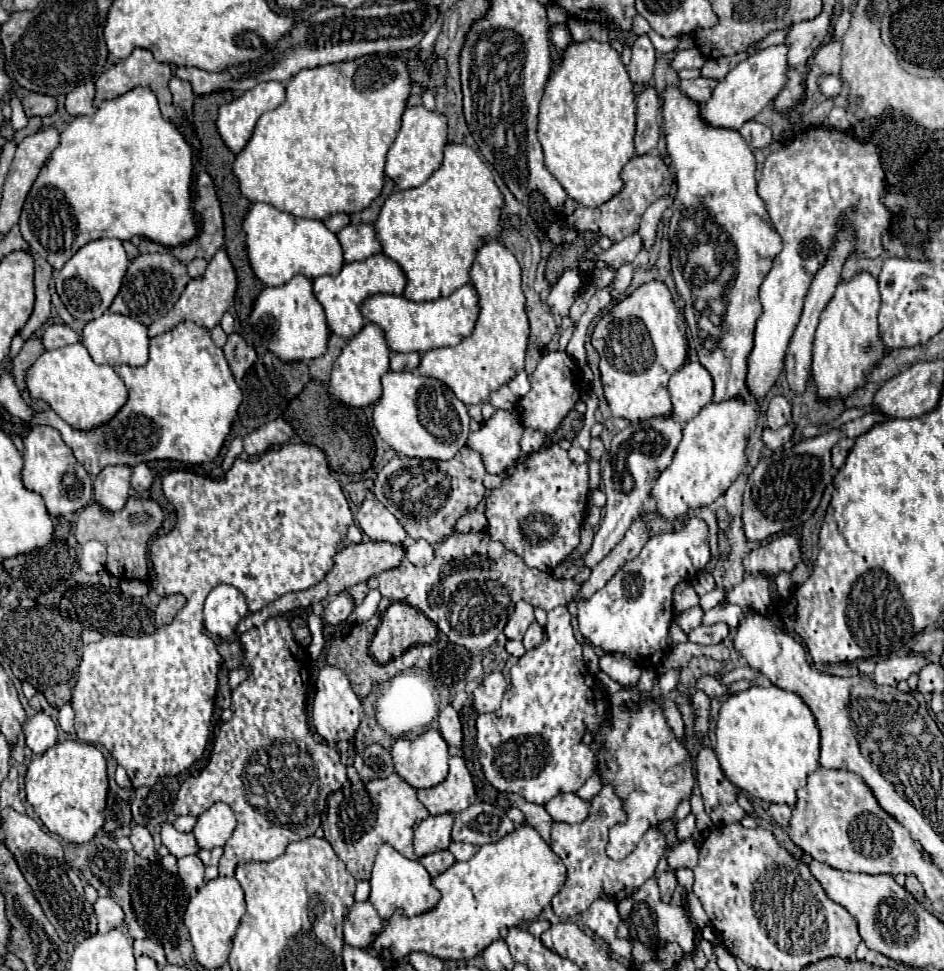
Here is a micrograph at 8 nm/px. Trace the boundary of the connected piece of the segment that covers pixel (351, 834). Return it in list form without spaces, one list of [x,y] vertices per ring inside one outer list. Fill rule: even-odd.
[[[391,773],[385,779],[367,781],[367,783],[363,781],[347,783],[335,795],[335,799],[333,795],[329,795],[327,809],[329,813],[323,823],[325,839],[333,845],[337,857],[347,865],[349,873],[357,881],[361,879],[367,881],[371,877],[373,855],[377,853],[381,843],[389,843],[395,851],[399,851],[407,859],[415,859],[413,829],[421,821],[421,817],[423,819],[429,817],[429,811],[417,799],[417,789],[405,783],[397,773]],[[333,801],[339,801],[339,805],[333,805]]]

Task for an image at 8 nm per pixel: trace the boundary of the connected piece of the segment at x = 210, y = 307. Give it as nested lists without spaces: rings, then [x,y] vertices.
[[[221,249],[209,261],[209,267],[207,267],[205,275],[201,275],[201,277],[193,279],[191,283],[187,283],[187,291],[183,291],[183,295],[179,297],[179,303],[175,303],[175,307],[163,319],[157,319],[155,323],[149,325],[149,337],[157,337],[161,333],[167,333],[181,321],[193,321],[201,327],[213,329],[221,321],[223,313],[233,305],[235,291],[237,291],[237,275],[235,275],[235,269],[233,269],[227,253]]]

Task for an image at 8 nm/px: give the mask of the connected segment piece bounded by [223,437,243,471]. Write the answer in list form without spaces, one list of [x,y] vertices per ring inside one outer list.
[[[235,437],[235,441],[233,441],[231,447],[229,447],[229,453],[227,453],[225,461],[223,461],[223,469],[225,469],[225,471],[231,467],[231,463],[235,461],[235,457],[237,457],[241,451],[243,451],[243,439],[241,439],[241,437]]]

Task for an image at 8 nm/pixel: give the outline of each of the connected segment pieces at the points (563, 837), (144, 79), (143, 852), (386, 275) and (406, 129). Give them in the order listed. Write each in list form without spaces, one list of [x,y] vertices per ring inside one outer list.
[[[605,785],[593,799],[591,799],[591,815],[579,823],[579,825],[563,825],[563,823],[553,823],[551,829],[551,849],[563,859],[567,867],[567,883],[559,895],[553,897],[553,913],[561,917],[561,921],[581,915],[587,911],[587,907],[607,895],[611,901],[619,903],[627,897],[631,897],[653,873],[655,867],[661,859],[661,855],[667,849],[665,835],[659,831],[659,827],[651,827],[639,845],[621,861],[613,861],[607,857],[605,847],[607,847],[607,833],[611,827],[617,823],[625,823],[627,813],[623,807],[623,801],[615,795],[613,785]]]
[[[135,49],[127,59],[115,63],[111,69],[107,69],[97,81],[95,81],[95,89],[97,89],[97,95],[95,95],[95,105],[99,105],[101,101],[105,99],[115,99],[123,93],[127,93],[131,87],[139,87],[139,85],[147,85],[155,91],[157,99],[159,99],[159,107],[163,111],[163,117],[165,119],[171,119],[175,115],[175,107],[171,103],[171,91],[169,91],[169,79],[173,77],[173,69],[169,63],[159,63],[155,61],[153,53],[147,51],[147,49]]]
[[[137,825],[129,839],[131,839],[133,849],[135,849],[135,853],[139,857],[145,857],[149,863],[155,863],[155,865],[159,863],[159,855],[157,855],[157,851],[153,847],[153,837],[151,837],[151,833],[143,825]]]
[[[379,253],[379,255],[371,255],[369,259],[359,261],[359,263],[345,263],[345,267],[341,269],[339,275],[317,277],[313,281],[313,291],[325,309],[327,325],[329,325],[331,333],[345,337],[345,339],[351,339],[365,325],[363,315],[361,315],[361,303],[367,297],[377,295],[377,293],[401,295],[405,289],[405,283],[407,283],[407,277],[405,277],[403,269],[393,259],[389,259],[387,255]]]
[[[423,105],[405,109],[401,131],[387,153],[385,175],[395,181],[399,189],[411,189],[425,183],[443,161],[443,147],[447,145],[447,117],[439,111],[429,111]]]

